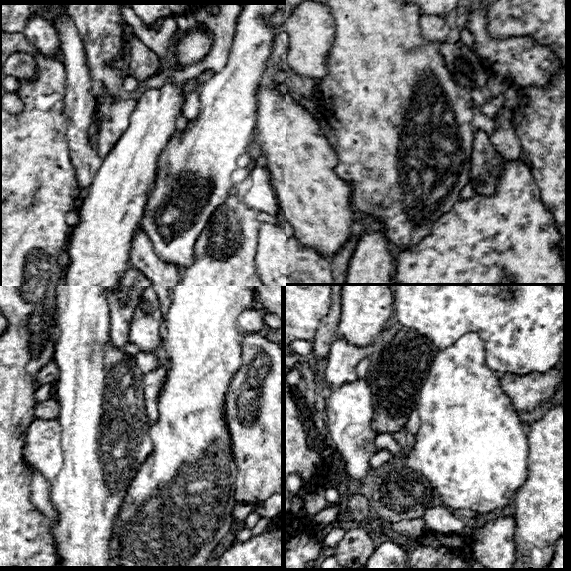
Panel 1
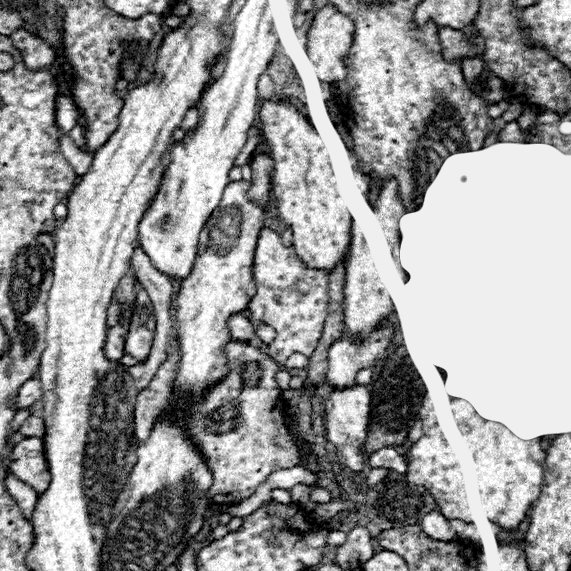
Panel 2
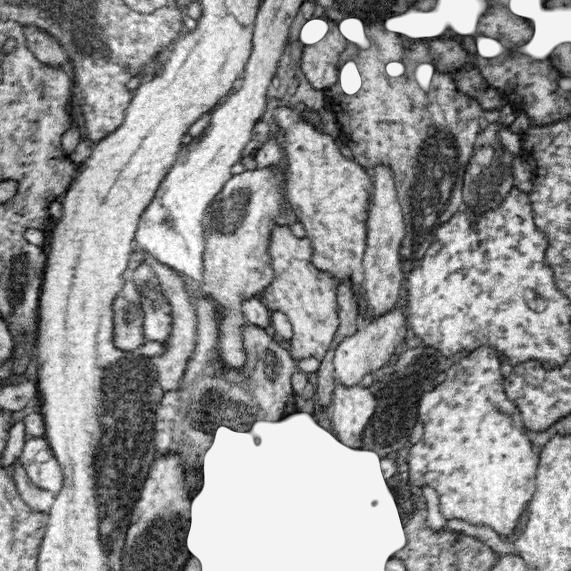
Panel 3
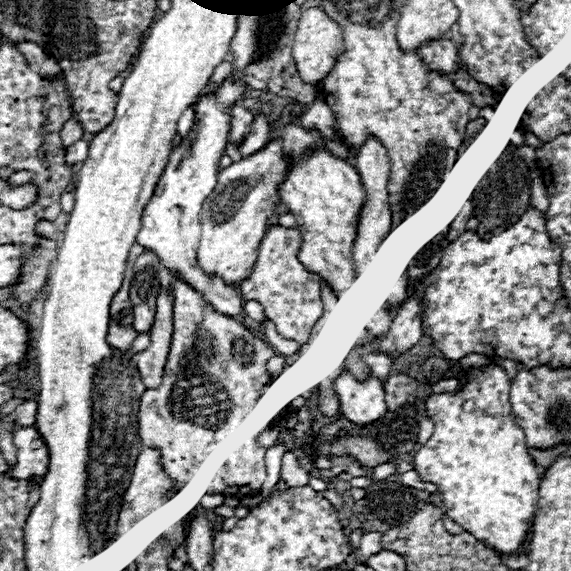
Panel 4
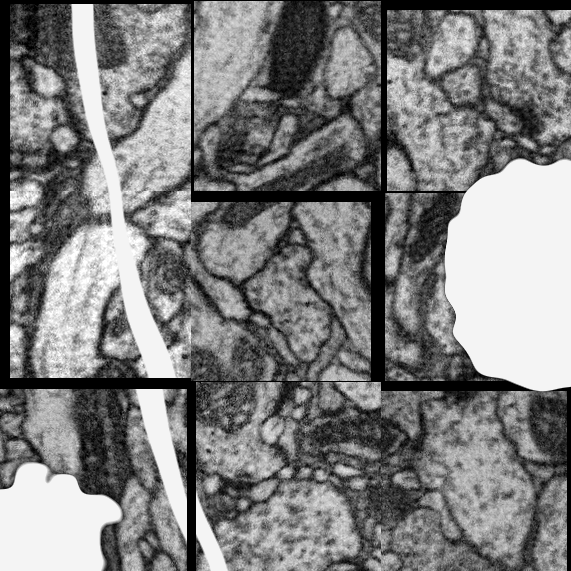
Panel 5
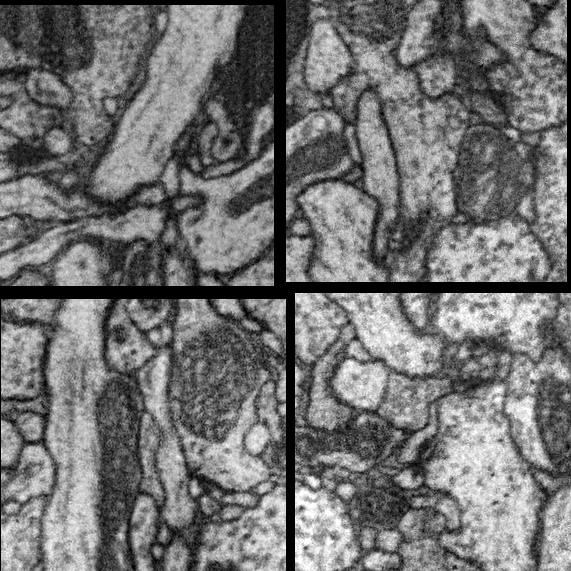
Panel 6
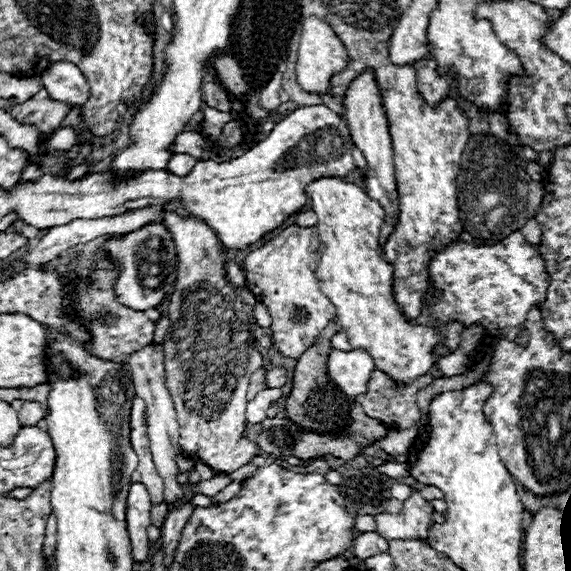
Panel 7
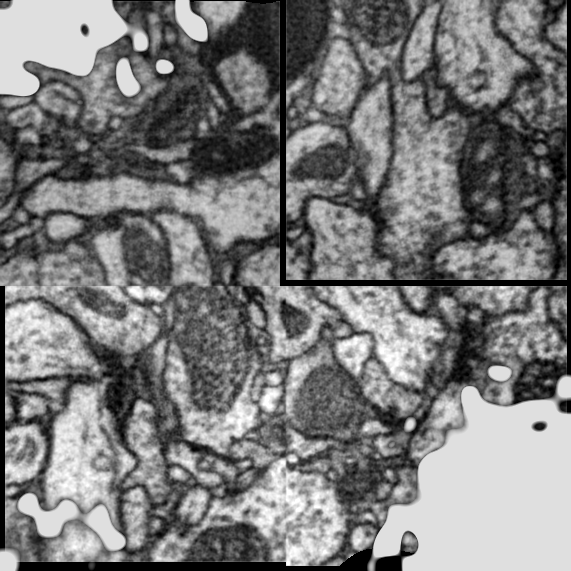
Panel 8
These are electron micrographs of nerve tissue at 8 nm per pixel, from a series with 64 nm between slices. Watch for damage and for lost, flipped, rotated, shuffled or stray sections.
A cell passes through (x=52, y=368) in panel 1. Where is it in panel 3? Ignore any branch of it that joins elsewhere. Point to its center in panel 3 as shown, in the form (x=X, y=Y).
(x=14, y=399)

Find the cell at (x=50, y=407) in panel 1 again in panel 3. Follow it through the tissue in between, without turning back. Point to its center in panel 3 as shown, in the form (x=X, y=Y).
(x=35, y=425)

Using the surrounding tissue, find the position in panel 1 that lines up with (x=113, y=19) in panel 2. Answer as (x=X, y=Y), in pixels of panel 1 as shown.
(x=123, y=17)

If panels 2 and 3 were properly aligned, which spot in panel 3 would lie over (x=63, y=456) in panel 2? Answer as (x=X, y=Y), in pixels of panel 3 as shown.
(x=75, y=458)

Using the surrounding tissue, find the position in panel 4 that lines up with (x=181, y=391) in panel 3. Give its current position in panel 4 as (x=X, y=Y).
(x=160, y=386)

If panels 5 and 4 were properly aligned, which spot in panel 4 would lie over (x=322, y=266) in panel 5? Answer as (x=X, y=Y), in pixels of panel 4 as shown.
(x=316, y=249)

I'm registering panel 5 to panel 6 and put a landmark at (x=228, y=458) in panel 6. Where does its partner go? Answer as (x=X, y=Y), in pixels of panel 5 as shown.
(x=242, y=445)

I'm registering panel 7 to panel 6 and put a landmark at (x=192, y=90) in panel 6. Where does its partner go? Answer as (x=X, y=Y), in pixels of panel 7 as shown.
(x=196, y=82)

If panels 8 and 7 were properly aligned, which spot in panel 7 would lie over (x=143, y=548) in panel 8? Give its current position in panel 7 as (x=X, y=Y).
(x=140, y=551)

